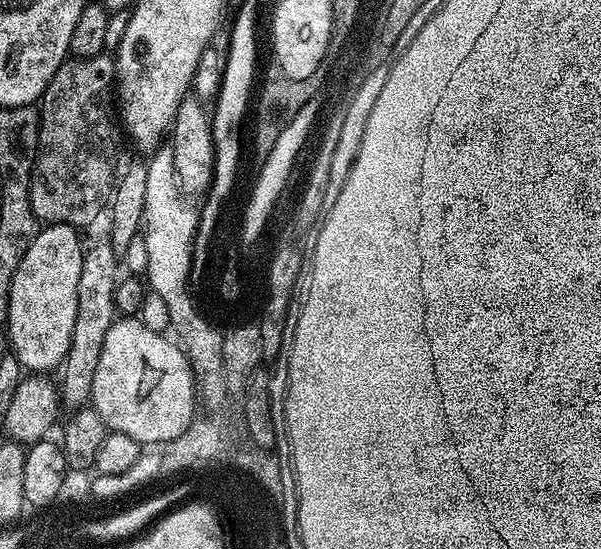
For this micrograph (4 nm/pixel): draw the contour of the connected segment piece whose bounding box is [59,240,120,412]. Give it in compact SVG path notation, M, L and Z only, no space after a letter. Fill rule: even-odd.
M111 241L98 242L92 248L85 251L83 260L82 276L79 278L79 308L78 318L75 320L74 338L71 340L71 348L62 366L62 378L60 377L60 397L63 409L68 412L76 411L85 407L92 397L94 373L98 368L98 359L101 357L102 345L105 342L106 332L108 332L113 321L116 319L117 291L120 286L118 278L118 259L119 255Z

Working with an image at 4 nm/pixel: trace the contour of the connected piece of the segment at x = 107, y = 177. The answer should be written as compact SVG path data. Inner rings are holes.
M107 51L97 56L77 56L65 60L48 84L39 105L39 147L42 150L37 151L34 161L36 185L32 188L32 204L30 200L30 211L37 221L45 225L69 224L74 229L84 230L87 224L94 223L103 212L105 215L118 183L116 151L120 148L122 137L118 127L118 108L114 103L115 88L116 62Z

